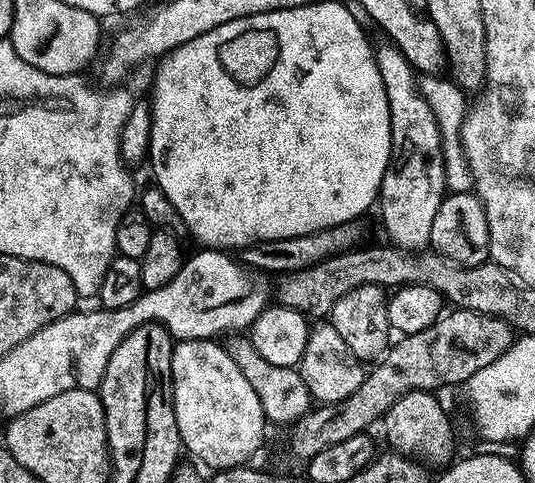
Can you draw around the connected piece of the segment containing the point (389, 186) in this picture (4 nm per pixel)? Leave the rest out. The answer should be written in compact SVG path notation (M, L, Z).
M386 47L376 51L377 67L379 76L383 76L391 120L391 156L379 195L381 222L389 237L386 239L398 250L421 252L429 246L431 220L435 220L435 212L439 212L441 199L447 194L441 154L437 148L441 135L432 110L420 95L413 67L396 47Z

